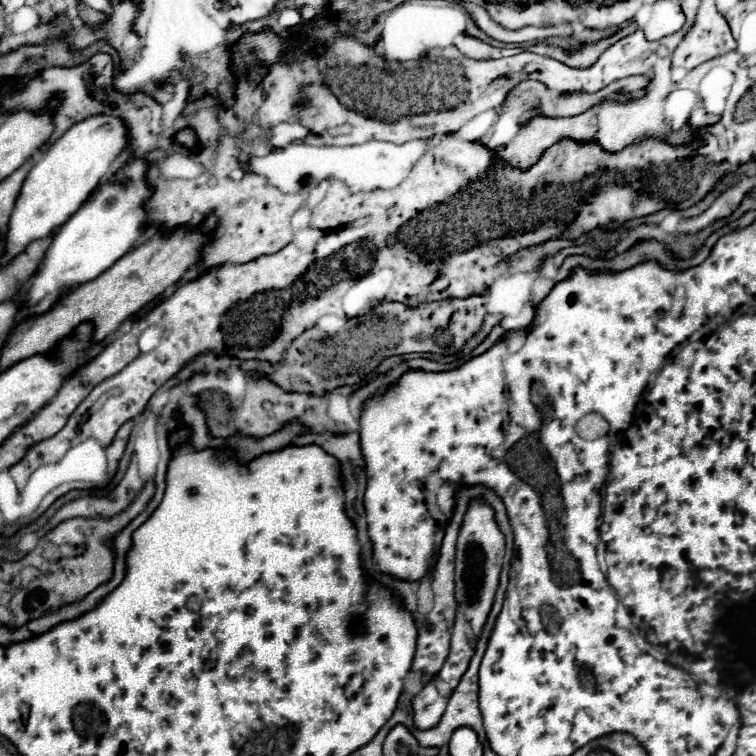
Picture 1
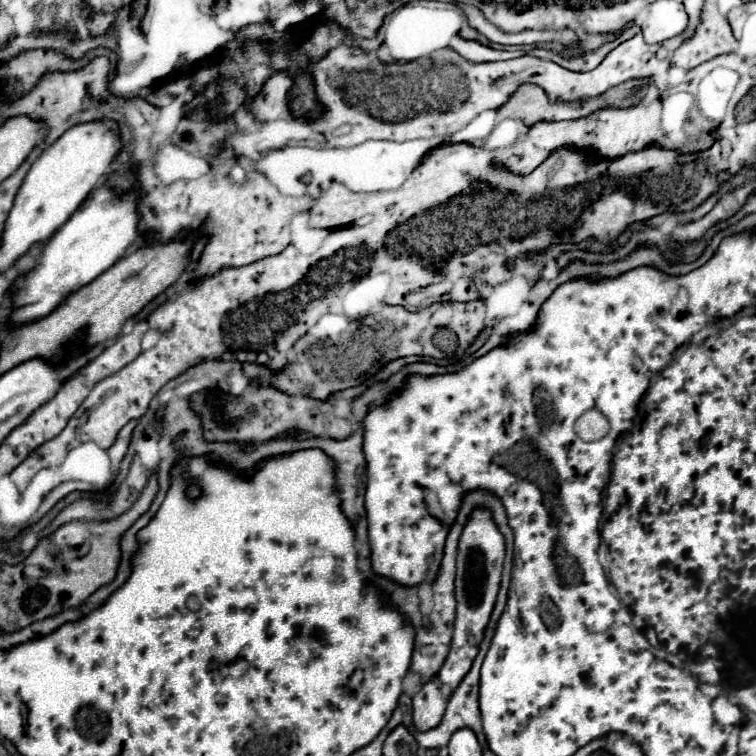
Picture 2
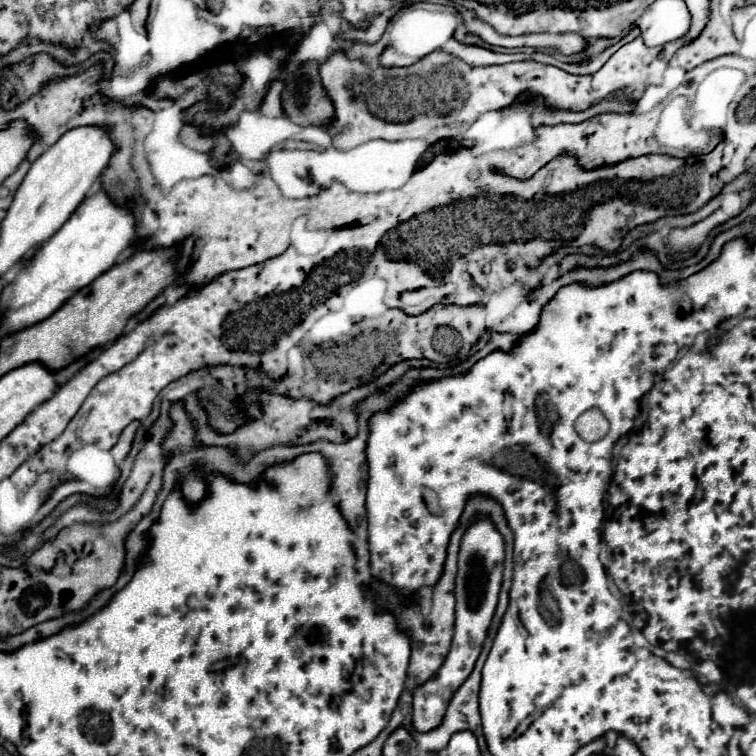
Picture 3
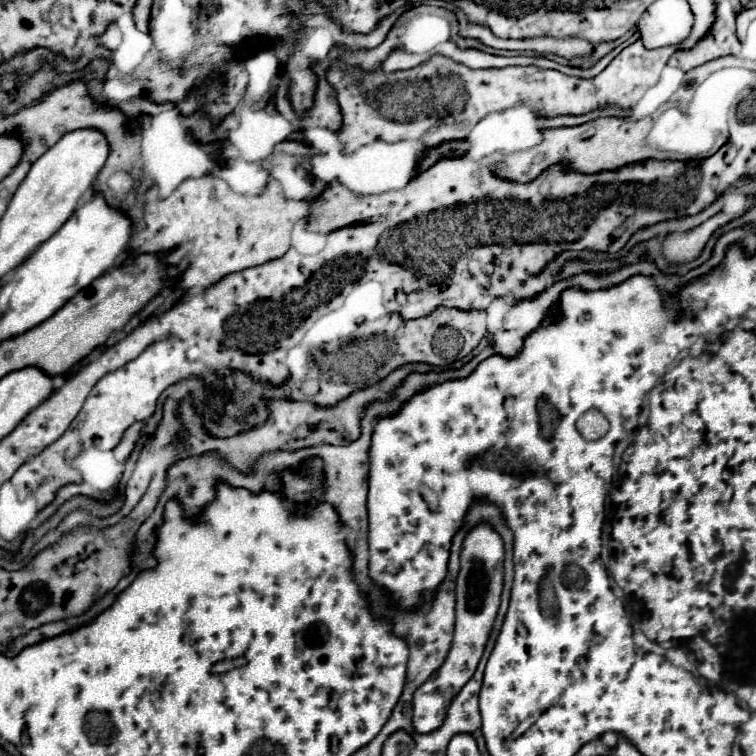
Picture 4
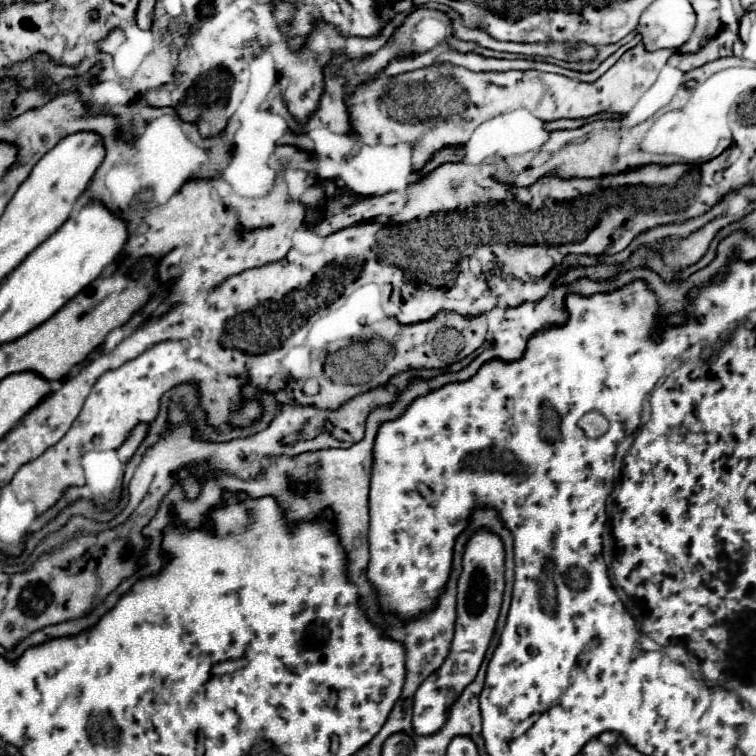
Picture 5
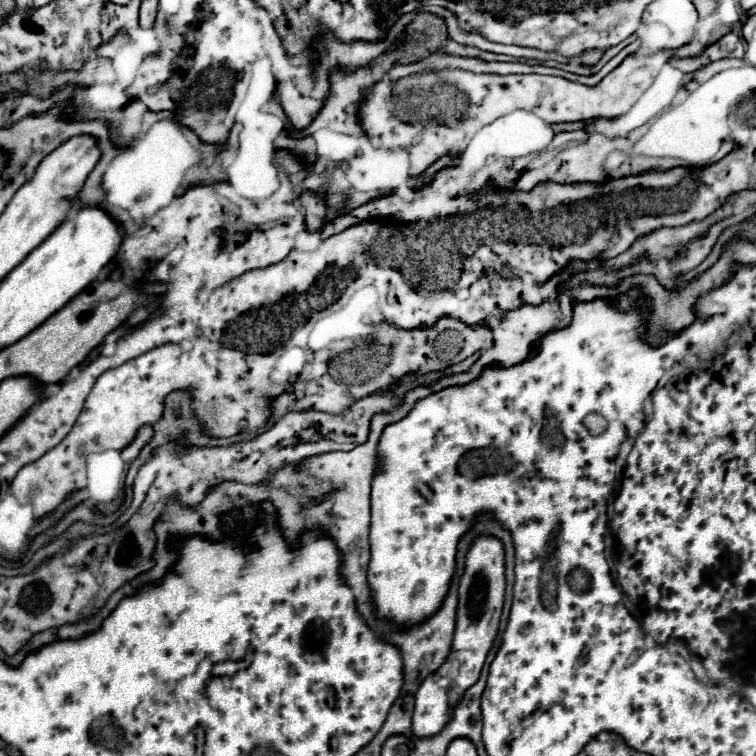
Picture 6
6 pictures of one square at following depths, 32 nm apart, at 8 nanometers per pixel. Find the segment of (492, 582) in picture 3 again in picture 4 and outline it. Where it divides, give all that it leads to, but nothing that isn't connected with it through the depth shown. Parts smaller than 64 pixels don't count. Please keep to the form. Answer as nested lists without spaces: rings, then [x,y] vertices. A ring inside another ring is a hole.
[[[488,522],[474,526],[466,534],[460,552],[460,572],[456,578],[456,630],[454,630],[452,648],[440,670],[414,692],[412,724],[418,734],[428,734],[440,728],[448,704],[452,702],[456,692],[460,692],[460,688],[472,678],[472,672],[478,666],[478,660],[484,652],[488,634],[492,630],[500,606],[502,572],[504,572],[502,562],[504,562],[504,542],[500,534]]]

